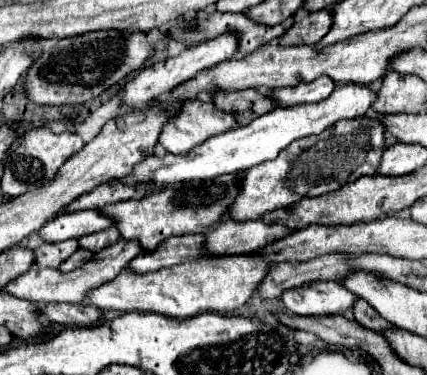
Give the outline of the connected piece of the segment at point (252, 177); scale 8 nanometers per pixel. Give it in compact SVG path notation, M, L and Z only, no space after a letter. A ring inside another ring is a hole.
M366 114L352 120L340 120L318 136L294 140L294 144L290 144L286 152L280 152L276 160L268 160L266 164L258 164L258 168L244 172L240 194L230 208L230 218L256 220L262 214L286 208L300 198L322 196L358 180L360 176L378 174L384 152L384 132L386 126L382 124L380 114Z

